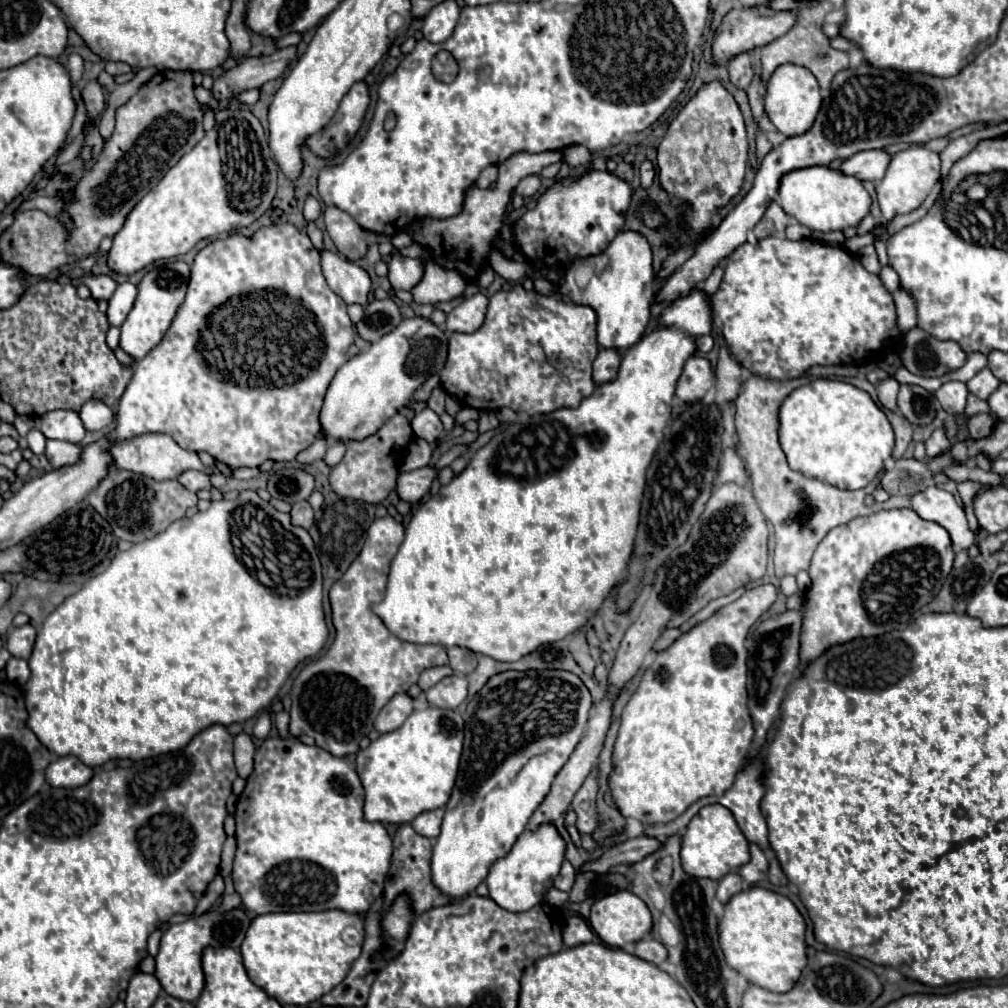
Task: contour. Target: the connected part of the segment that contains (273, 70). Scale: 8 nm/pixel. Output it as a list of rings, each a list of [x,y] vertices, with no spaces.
[[[295,45],[277,49],[269,57],[245,57],[235,65],[235,69],[223,73],[213,83],[211,91],[215,97],[225,97],[225,95],[237,95],[243,89],[261,87],[265,81],[279,79],[287,69],[289,61],[293,61],[295,57],[297,57]]]

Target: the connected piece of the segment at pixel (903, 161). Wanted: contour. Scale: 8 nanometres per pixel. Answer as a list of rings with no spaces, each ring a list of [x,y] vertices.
[[[913,145],[905,151],[899,151],[897,155],[893,155],[885,177],[877,183],[877,201],[881,205],[879,223],[887,223],[895,215],[905,215],[905,213],[913,211],[915,207],[919,207],[925,201],[925,197],[929,195],[935,181],[939,179],[939,167],[941,167],[939,153],[935,153],[927,147],[921,147],[921,145]]]

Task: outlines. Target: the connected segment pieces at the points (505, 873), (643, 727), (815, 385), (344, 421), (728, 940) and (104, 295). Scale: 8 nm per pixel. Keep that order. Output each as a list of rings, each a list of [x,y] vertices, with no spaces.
[[[543,825],[539,831],[523,831],[513,849],[499,861],[495,861],[485,879],[489,897],[507,911],[529,911],[541,903],[549,881],[559,873],[565,855],[565,841],[553,825]]]
[[[771,583],[747,589],[737,601],[721,607],[709,619],[683,633],[673,645],[657,651],[655,663],[643,673],[637,691],[623,709],[623,723],[613,751],[613,773],[609,779],[611,793],[623,813],[643,825],[669,823],[701,797],[721,797],[731,789],[735,773],[743,765],[753,741],[753,723],[747,707],[747,649],[745,637],[753,623],[769,611],[777,599]]]
[[[815,379],[791,391],[779,407],[779,443],[793,471],[839,489],[869,485],[891,457],[895,435],[869,393],[831,379]]]
[[[403,319],[399,327],[353,359],[333,377],[319,415],[321,433],[335,441],[363,441],[375,435],[385,421],[403,409],[427,377],[439,373],[447,359],[447,333],[427,319]]]
[[[751,887],[747,891],[735,893],[723,911],[723,917],[719,919],[719,945],[723,949],[725,961],[729,967],[733,967],[735,971],[739,971],[749,983],[759,985],[767,991],[773,993],[785,993],[789,991],[795,981],[799,979],[803,967],[807,965],[807,957],[805,957],[805,921],[801,917],[801,913],[797,911],[797,907],[779,893],[773,893],[769,889],[763,887]]]
[[[89,275],[87,281],[85,281],[85,285],[89,287],[91,297],[93,297],[95,301],[99,301],[99,299],[109,299],[109,297],[113,295],[115,287],[117,287],[117,283],[115,283],[111,277],[107,277],[107,275]]]

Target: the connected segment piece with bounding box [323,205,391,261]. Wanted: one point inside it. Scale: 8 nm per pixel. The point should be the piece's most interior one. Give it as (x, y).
(351, 240)

